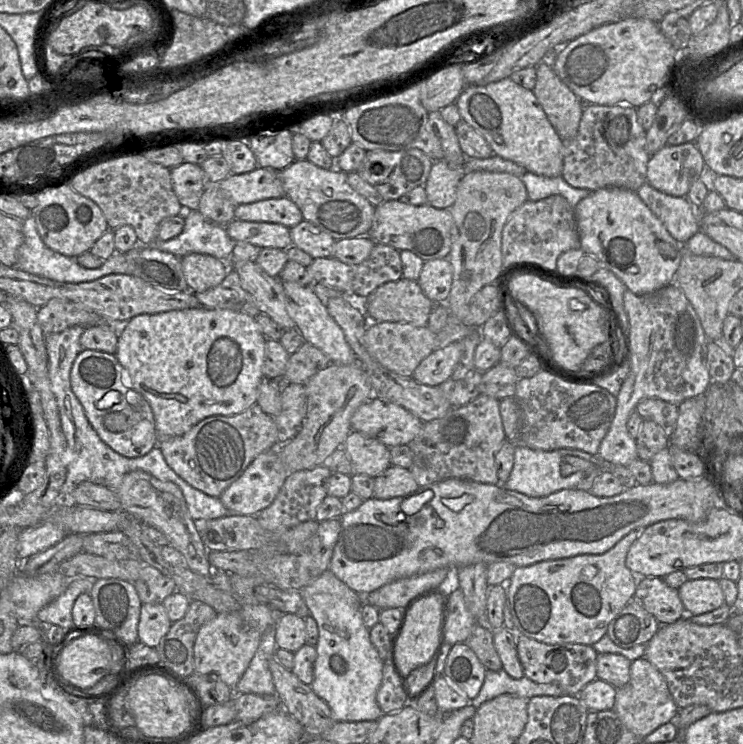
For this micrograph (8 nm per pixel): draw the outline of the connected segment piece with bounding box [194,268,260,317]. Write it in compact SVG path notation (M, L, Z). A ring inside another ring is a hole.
M229 268L224 280L209 290L194 293L200 306L212 309L229 309L256 317L260 311L251 296L241 286L238 273Z

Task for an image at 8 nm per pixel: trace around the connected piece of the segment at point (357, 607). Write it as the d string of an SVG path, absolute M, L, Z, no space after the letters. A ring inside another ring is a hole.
M329 569L306 585L301 593L319 630L314 679L310 685L314 693L327 703L336 722L378 721L383 712L376 695L385 662L373 646L370 629L363 622L364 595L351 590Z

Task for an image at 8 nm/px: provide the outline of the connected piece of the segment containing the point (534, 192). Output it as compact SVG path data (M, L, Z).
M526 172L520 177L526 186L528 199L536 202L552 195L564 197L575 208L576 205L591 191L570 186L562 176L546 177L532 172Z

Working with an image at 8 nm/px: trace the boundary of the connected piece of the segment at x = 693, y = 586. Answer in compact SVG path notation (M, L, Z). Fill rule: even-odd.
M699 578L687 580L678 588L687 616L711 612L725 603L718 580Z

